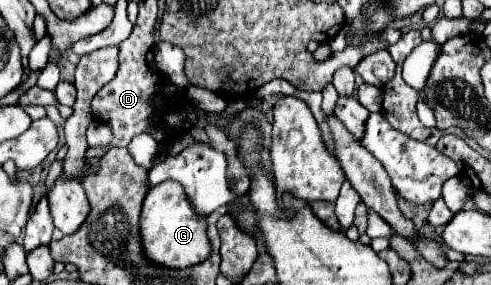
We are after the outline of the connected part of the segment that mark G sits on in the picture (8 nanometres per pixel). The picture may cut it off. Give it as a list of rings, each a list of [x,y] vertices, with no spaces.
[[[164,181],[152,187],[142,203],[140,213],[140,239],[144,257],[160,267],[186,269],[210,255],[210,241],[206,237],[206,221],[200,221],[184,195],[184,189],[176,181]]]

